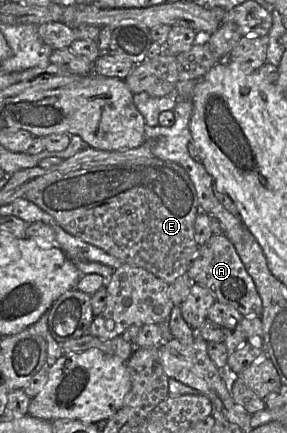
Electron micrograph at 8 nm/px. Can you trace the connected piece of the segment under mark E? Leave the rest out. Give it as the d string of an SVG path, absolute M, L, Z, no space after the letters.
M138 158L68 173L48 172L34 181L23 197L51 215L72 236L102 249L123 264L147 270L168 284L187 273L199 248L194 223L200 205L194 185L181 166L168 160Z

